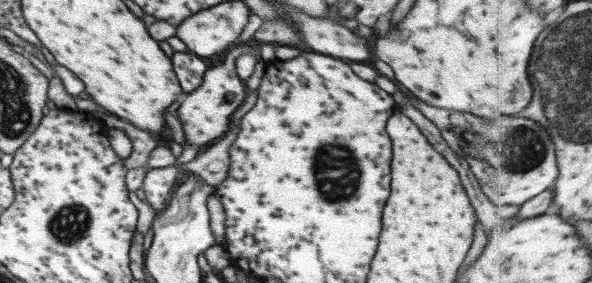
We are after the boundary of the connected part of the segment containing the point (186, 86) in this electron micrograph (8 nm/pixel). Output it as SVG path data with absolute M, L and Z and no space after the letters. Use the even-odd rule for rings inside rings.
M174 52L171 55L172 69L180 83L182 93L192 91L201 82L202 74L207 70L200 56L185 52Z

